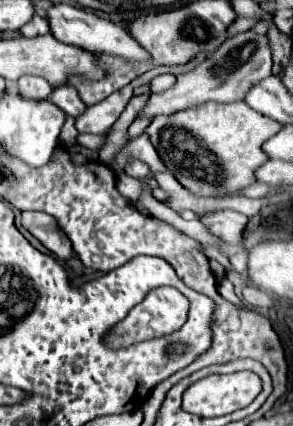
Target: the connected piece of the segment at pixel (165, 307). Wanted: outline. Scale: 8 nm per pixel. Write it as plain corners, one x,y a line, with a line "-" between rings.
154,288
152,292
148,292
148,296
136,308
130,310
130,314
124,320
116,324
104,336
104,340
106,340
106,344
110,348
116,350
128,347
136,342
142,342
142,340
150,340
154,336
170,334
170,332
178,330
186,322
188,308
190,308
188,298
180,290
176,290
176,288

